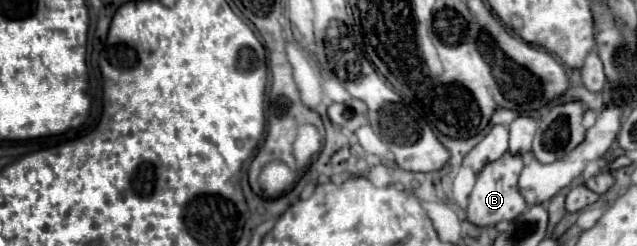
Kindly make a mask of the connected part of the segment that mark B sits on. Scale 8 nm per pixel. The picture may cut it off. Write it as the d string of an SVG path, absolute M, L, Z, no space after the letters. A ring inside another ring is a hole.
M506 151L500 159L488 163L478 173L478 179L476 179L476 185L470 193L470 201L468 201L468 209L466 209L466 217L470 223L474 223L478 227L492 227L500 221L512 221L522 211L526 211L528 203L524 201L524 197L520 195L518 185L516 185L522 167L524 167L524 159Z

